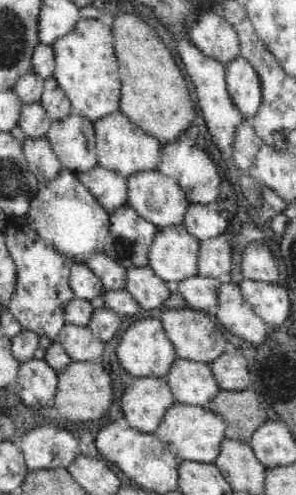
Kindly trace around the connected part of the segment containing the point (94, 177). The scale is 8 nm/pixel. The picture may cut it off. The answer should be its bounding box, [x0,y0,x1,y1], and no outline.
[78,165,128,212]

